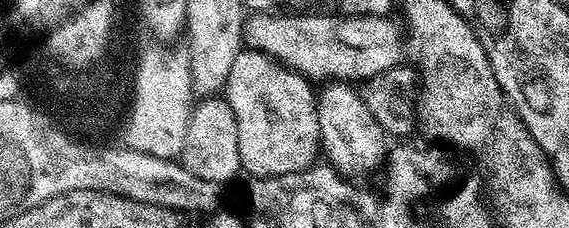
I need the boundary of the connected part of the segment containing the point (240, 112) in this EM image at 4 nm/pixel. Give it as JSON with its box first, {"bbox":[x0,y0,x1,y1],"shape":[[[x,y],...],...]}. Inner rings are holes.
{"bbox":[225,49,320,178],"shape":[[[244,49],[239,52],[225,98],[237,117],[237,149],[241,153],[240,168],[248,176],[271,178],[297,173],[312,166],[320,158],[317,91],[312,80],[262,51]]]}

